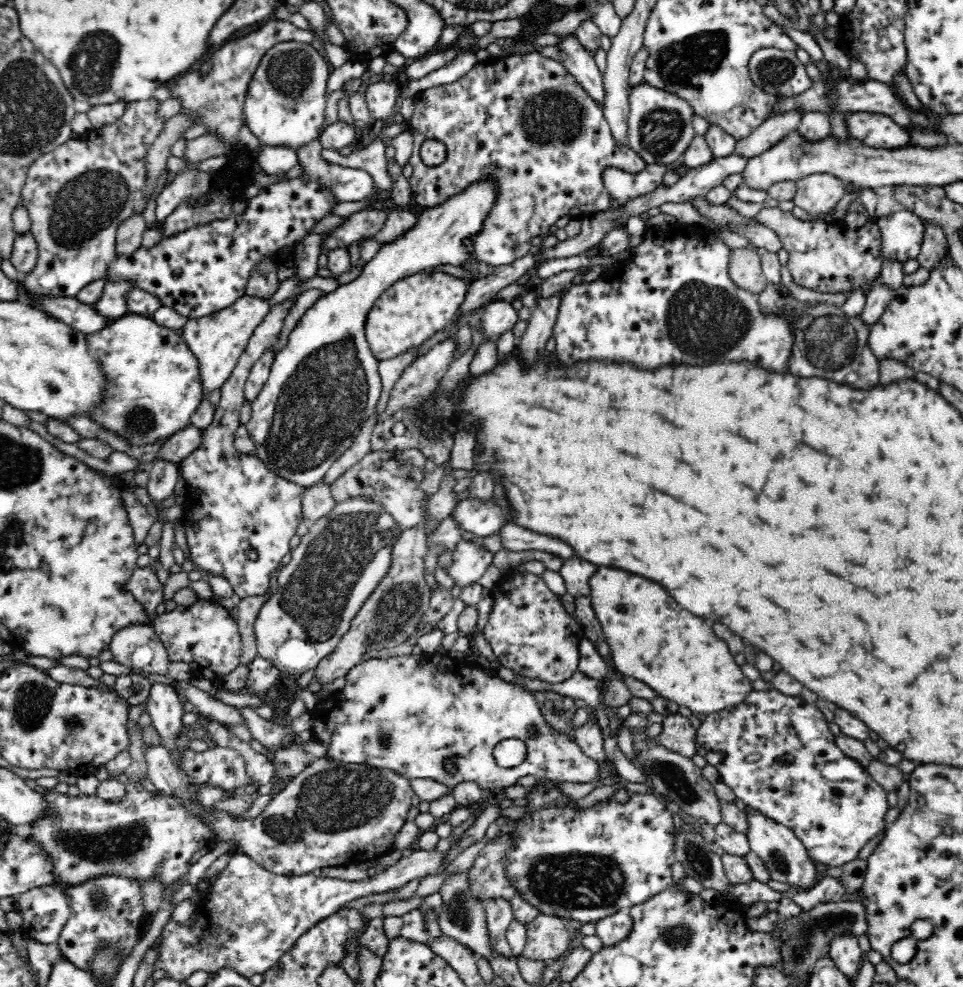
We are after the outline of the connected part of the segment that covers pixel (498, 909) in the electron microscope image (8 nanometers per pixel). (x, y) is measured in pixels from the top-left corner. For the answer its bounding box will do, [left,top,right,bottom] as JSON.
[483,898,514,957]

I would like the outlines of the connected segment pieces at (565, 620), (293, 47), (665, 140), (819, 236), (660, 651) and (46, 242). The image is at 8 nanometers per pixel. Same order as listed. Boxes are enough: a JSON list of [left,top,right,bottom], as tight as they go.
[[482,569,582,684],[243,42,331,152],[628,81,696,164],[754,206,883,294],[589,566,754,714],[21,97,165,299]]

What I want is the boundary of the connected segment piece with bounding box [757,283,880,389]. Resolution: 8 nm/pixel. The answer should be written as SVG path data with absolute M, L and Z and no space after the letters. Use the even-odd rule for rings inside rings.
M782 283L778 287L767 285L757 295L757 301L764 314L781 312L793 326L794 346L788 372L804 378L818 377L844 383L856 389L871 389L878 385L880 365L868 343L871 326L864 323L862 317L848 316L836 305L797 300Z

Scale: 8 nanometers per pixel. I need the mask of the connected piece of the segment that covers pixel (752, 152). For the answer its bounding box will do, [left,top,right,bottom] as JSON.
[733,110,805,160]

